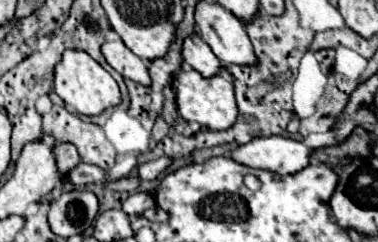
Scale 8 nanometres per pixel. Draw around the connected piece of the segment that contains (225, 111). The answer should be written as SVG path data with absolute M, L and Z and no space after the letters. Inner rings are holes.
M186 67L186 69L178 71L178 75L174 79L174 89L176 89L178 113L184 121L196 121L196 123L200 123L202 129L208 129L208 131L224 131L236 123L238 105L236 105L236 97L234 97L234 85L232 85L232 81L224 79L222 75L204 79L200 73Z

